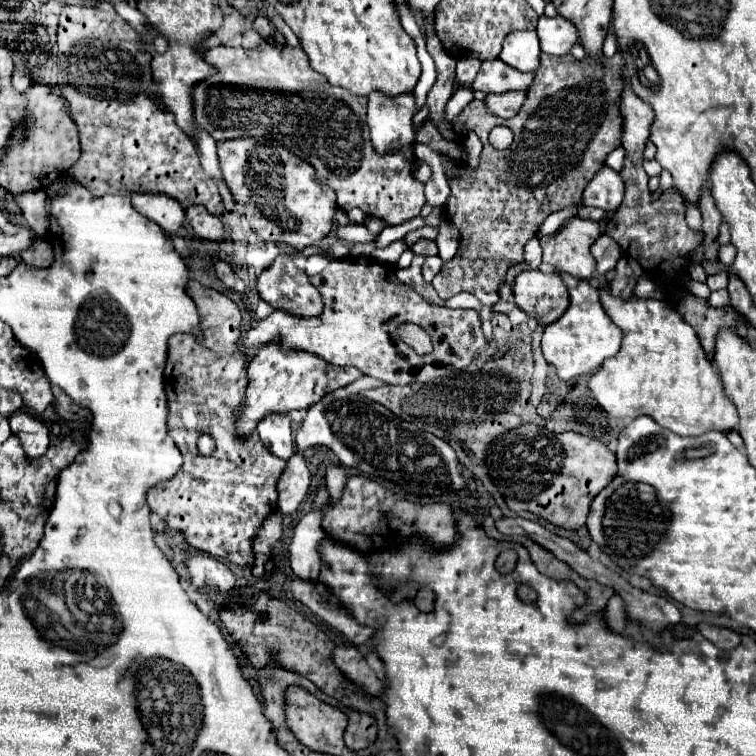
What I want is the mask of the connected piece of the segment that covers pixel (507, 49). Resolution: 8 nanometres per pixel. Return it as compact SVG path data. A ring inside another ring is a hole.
M513 31L505 37L499 59L519 71L535 71L539 67L541 47L535 31Z

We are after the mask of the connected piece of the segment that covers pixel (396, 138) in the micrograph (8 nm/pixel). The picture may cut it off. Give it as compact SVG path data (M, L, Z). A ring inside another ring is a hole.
M379 91L369 95L367 123L373 149L379 155L401 151L401 147L415 143L413 105L413 95L387 97Z

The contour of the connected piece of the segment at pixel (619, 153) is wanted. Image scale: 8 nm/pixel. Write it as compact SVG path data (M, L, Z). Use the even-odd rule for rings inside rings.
M617 147L613 153L609 153L609 157L607 157L607 161L605 161L605 165L607 167L611 167L613 171L621 171L621 167L623 167L623 157L625 157L625 151L623 151L623 147Z

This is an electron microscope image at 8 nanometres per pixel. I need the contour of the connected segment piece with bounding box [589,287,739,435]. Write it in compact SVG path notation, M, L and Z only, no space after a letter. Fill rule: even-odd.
M609 287L599 289L599 293L601 293L601 303L605 313L623 333L623 343L619 353L605 359L599 371L593 373L589 379L589 389L595 401L601 405L601 409L617 419L625 419L625 417L635 419L641 415L649 415L661 427L677 435L701 435L707 431L721 431L721 433L735 431L739 423L739 415L733 403L725 397L723 381L717 369L713 367L713 363L707 359L705 351L701 349L701 343L695 331L681 319L681 315L665 301L637 299L637 297L623 301L613 297L609 293Z

